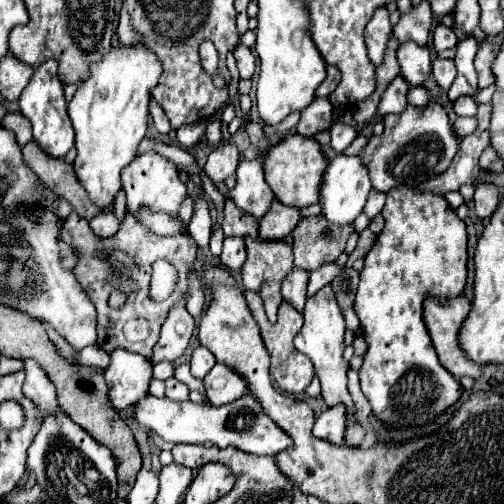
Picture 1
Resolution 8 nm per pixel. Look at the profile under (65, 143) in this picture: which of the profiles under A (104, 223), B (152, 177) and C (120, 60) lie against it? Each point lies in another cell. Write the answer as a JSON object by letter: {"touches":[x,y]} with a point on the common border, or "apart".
{"A":"apart","B":"apart","C":{"touches":[71,124]}}

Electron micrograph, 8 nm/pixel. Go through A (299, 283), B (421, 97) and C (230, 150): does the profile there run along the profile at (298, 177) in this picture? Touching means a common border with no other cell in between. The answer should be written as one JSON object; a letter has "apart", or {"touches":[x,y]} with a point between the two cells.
{"A":"apart","B":"apart","C":"apart"}

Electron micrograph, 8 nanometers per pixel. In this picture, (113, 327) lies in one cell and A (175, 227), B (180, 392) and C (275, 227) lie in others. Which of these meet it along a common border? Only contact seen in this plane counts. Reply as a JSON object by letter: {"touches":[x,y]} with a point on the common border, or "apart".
{"A":{"touches":[155,234]},"B":"apart","C":"apart"}

